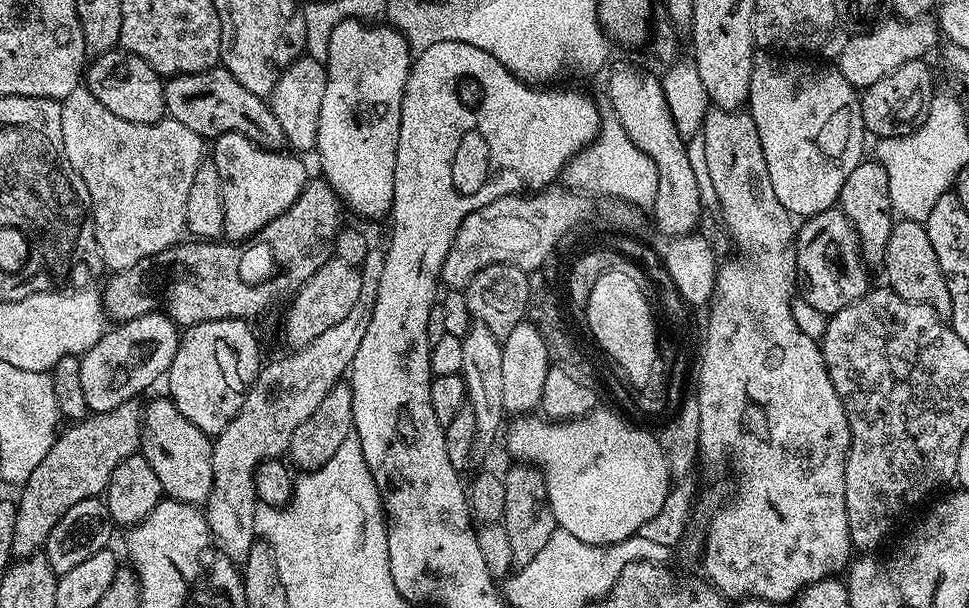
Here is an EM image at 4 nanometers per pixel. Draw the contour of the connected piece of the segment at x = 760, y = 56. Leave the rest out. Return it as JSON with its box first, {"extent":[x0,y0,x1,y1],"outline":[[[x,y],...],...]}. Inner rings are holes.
{"extent":[746,50,866,218],"outline":[[[764,50],[757,51],[752,58],[746,108],[752,114],[758,138],[762,138],[762,154],[766,154],[766,170],[770,170],[774,194],[778,194],[778,202],[782,202],[786,211],[796,218],[807,218],[833,207],[840,199],[842,186],[846,186],[846,178],[850,178],[854,166],[858,166],[866,156],[860,92],[842,78],[839,67],[827,68],[824,64],[827,63],[785,58]]]}

